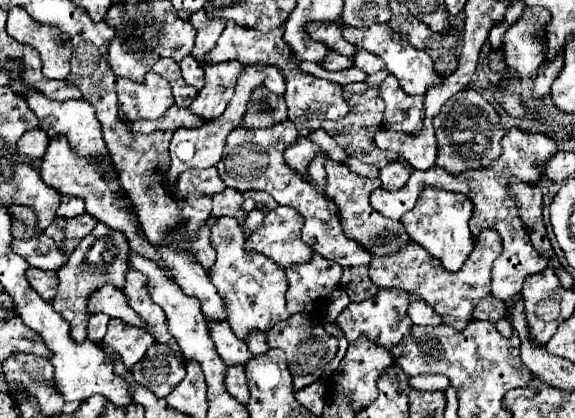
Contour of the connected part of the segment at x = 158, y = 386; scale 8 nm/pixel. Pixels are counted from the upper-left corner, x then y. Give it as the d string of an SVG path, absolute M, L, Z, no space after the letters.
M157 342L131 368L131 374L137 384L147 386L155 396L165 398L185 378L185 360L179 362L179 356L175 356L167 344Z

